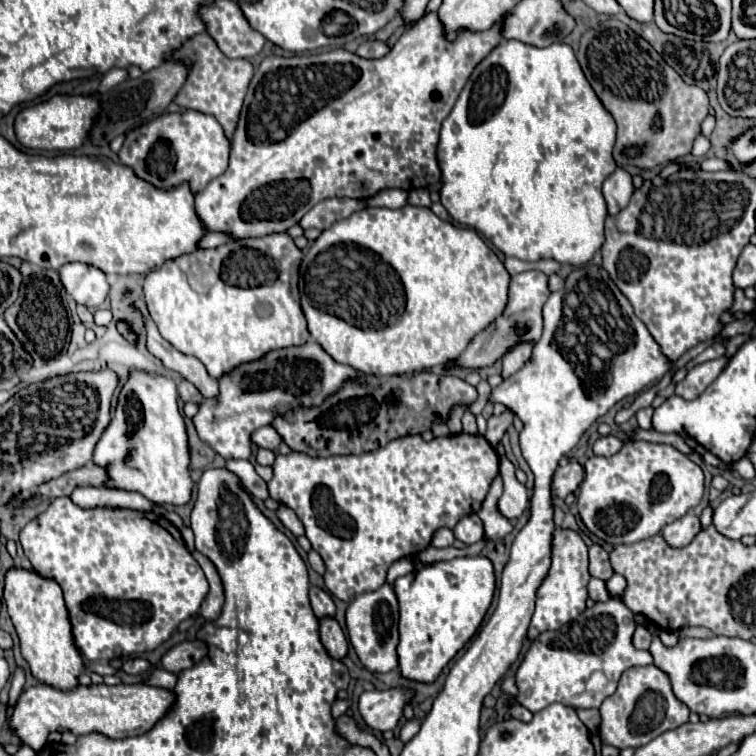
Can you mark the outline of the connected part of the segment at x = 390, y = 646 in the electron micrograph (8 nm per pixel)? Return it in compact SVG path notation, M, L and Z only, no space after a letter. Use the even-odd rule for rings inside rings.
M383 583L375 591L367 591L357 595L345 613L345 623L347 623L347 633L353 649L357 651L361 663L371 671L371 673L389 673L397 669L397 619L399 619L399 607L397 607L397 597L395 591L389 583Z

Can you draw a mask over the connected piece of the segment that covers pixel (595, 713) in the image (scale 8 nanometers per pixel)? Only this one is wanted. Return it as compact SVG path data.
M577 709L577 715L579 715L579 719L585 723L585 727L591 733L597 733L599 731L599 725L601 725L599 709Z

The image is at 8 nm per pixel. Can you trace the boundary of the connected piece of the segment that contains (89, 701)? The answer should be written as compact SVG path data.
M35 685L19 695L7 727L33 751L41 751L51 731L71 731L73 735L87 735L99 731L113 739L133 737L149 731L171 707L173 693L149 685L89 685L73 691L57 691L49 685Z

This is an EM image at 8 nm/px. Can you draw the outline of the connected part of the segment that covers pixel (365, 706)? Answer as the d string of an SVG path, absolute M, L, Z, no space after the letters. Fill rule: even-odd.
M387 689L387 691L365 691L359 697L359 713L367 727L375 731L391 731L397 727L403 715L403 705L411 701L411 691Z

